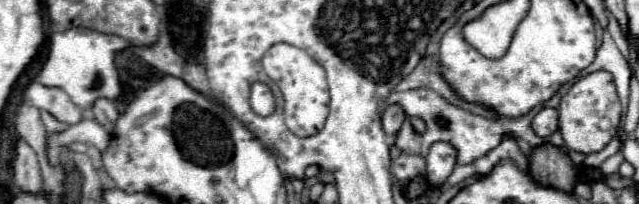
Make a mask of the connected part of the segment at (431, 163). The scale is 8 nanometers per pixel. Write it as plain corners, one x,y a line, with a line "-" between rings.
446,142
432,144
426,156
426,178
430,188
440,188
456,166
456,150

